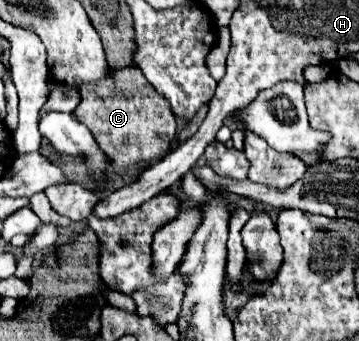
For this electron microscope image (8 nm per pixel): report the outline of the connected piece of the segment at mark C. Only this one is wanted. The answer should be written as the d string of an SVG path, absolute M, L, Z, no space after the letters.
M131 68L109 70L91 86L81 86L81 104L77 106L75 116L87 124L97 144L121 168L131 168L137 162L157 162L157 158L171 148L177 136L177 122L167 98L155 92L151 84Z

